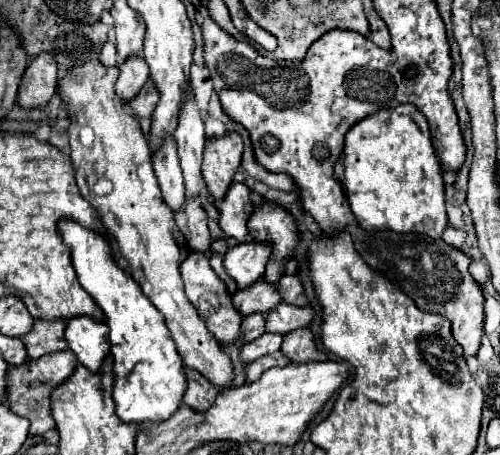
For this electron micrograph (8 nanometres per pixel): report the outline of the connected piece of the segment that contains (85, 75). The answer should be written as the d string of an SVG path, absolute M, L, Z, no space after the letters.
M88 60L70 68L58 84L58 96L70 118L68 138L76 184L116 240L122 258L130 264L134 280L166 320L172 340L186 364L184 374L188 386L184 402L194 410L206 410L214 402L218 388L224 390L232 386L232 362L184 294L184 282L178 268L186 258L188 246L174 224L168 204L162 200L152 170L152 152L140 130L138 118L124 110L122 100L114 92L116 78L118 66L104 66L100 60Z

